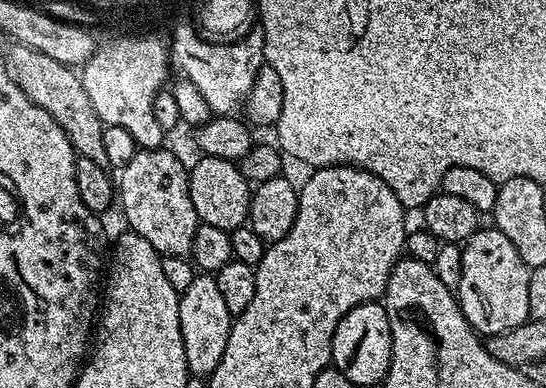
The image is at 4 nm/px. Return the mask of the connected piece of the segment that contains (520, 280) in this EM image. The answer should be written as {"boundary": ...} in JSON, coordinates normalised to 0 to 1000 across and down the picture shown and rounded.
{"boundary":[[[877,585],[846,629],[842,737],[835,745],[839,786],[870,856],[896,871],[938,851],[971,822],[967,809],[967,716],[971,693],[945,655],[945,634],[914,588]]]}

